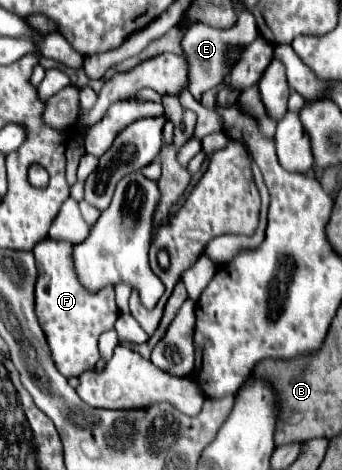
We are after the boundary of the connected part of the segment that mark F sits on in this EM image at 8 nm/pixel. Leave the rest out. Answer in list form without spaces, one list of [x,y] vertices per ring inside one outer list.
[[[47,238],[33,248],[33,254],[39,270],[35,286],[35,306],[39,322],[51,346],[53,362],[65,378],[79,376],[85,370],[95,368],[101,358],[97,340],[105,330],[111,330],[119,318],[113,286],[105,286],[105,290],[97,292],[89,292],[85,286],[81,286],[77,272],[73,270],[73,242]]]

